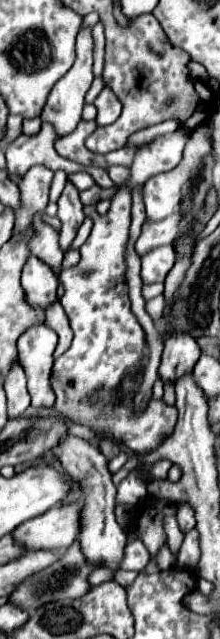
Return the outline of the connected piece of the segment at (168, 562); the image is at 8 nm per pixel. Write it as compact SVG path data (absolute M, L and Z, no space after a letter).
M167 546L161 548L161 552L157 554L155 560L157 560L157 564L159 564L161 570L169 570L169 568L173 568L177 564L177 558L171 554L171 550Z

